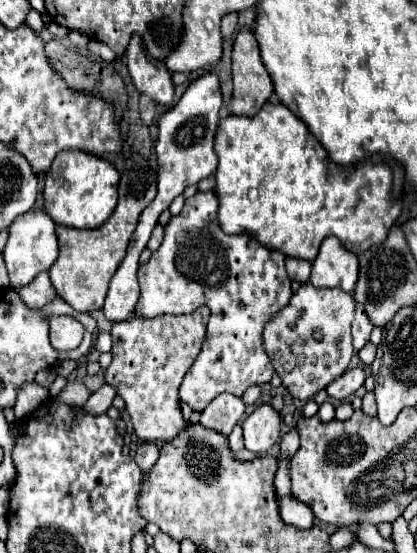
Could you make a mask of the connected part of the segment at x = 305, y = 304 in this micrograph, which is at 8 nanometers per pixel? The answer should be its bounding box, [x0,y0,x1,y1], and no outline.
[264,282,354,400]

